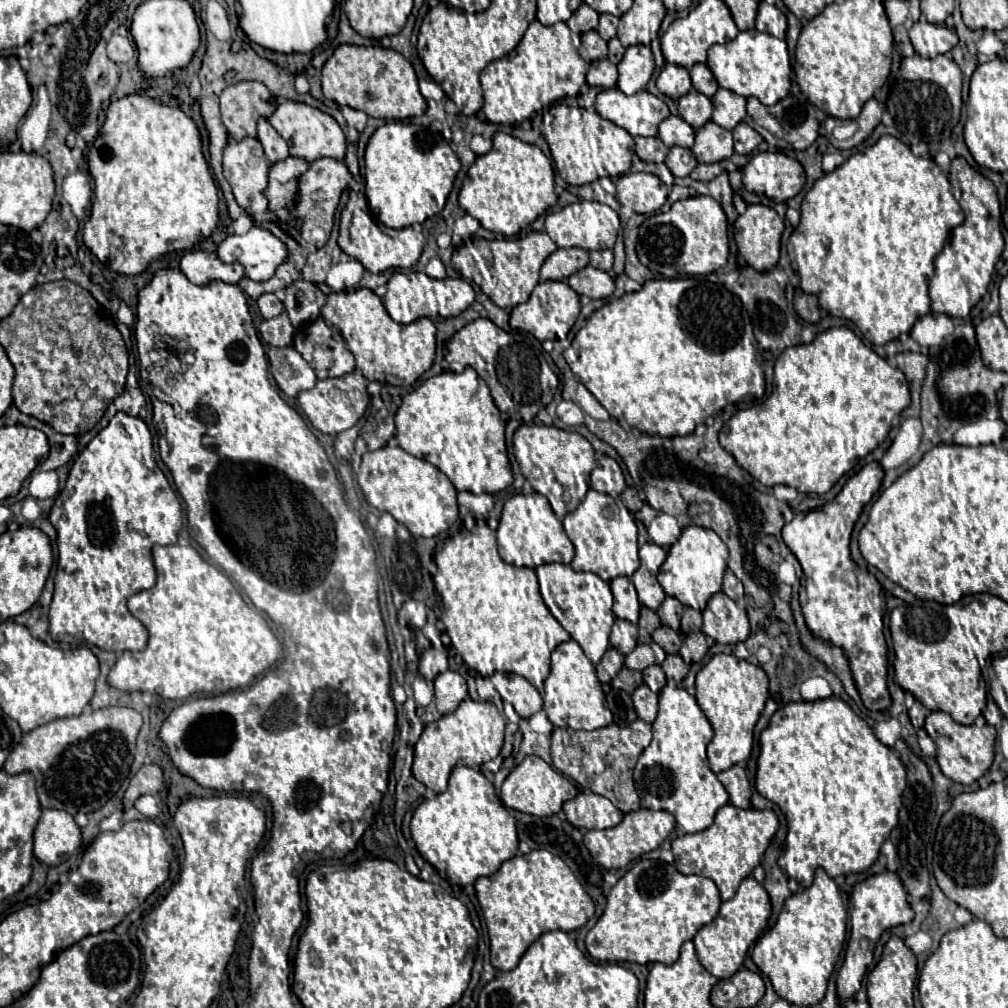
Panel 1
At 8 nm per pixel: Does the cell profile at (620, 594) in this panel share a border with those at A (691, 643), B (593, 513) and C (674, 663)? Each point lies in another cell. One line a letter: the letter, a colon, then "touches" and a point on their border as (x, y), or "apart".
A: apart
B: touches (620, 576)
C: apart

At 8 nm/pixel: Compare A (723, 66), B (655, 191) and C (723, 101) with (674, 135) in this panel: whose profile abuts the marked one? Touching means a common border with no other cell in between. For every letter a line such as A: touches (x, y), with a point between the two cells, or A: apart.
A: apart
B: apart
C: apart

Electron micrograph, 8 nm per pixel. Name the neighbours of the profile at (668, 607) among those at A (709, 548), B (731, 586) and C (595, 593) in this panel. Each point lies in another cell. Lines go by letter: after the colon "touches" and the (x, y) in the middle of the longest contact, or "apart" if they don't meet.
A: touches (677, 599)
B: apart
C: apart

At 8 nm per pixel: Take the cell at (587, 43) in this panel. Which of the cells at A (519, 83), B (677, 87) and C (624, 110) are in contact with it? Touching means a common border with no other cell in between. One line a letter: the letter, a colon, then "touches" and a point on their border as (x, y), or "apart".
A: touches (578, 51)
B: apart
C: apart

